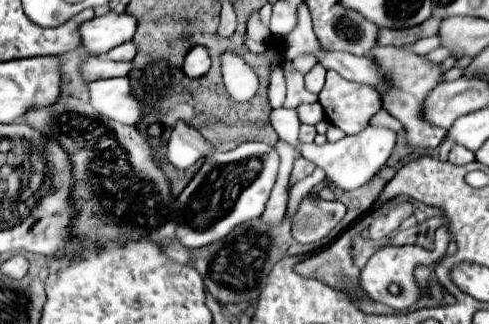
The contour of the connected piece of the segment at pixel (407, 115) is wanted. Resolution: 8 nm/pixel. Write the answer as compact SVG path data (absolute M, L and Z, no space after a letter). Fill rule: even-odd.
M375 46L371 50L371 56L379 62L381 70L385 72L385 76L391 82L391 92L385 94L383 106L391 112L391 116L395 116L399 122L403 122L403 126L407 130L407 142L411 146L419 146L419 148L437 148L443 142L447 130L427 122L421 114L421 108L427 98L427 92L431 92L443 80L443 74L445 74L443 66L429 62L425 56L417 56L409 50L395 48L395 46Z

